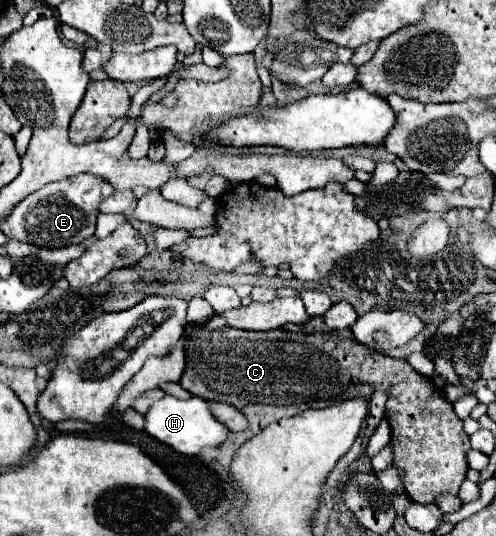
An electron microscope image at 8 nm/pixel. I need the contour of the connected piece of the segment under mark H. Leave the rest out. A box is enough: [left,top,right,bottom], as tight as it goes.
[145,394,229,456]

